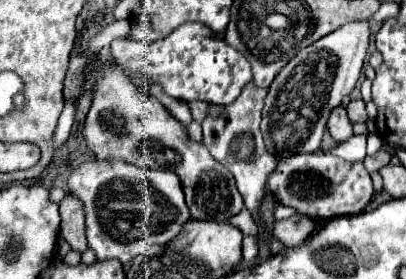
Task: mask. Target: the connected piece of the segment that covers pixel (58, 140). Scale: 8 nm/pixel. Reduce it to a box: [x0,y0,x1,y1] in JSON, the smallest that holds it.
[54,102,74,148]

